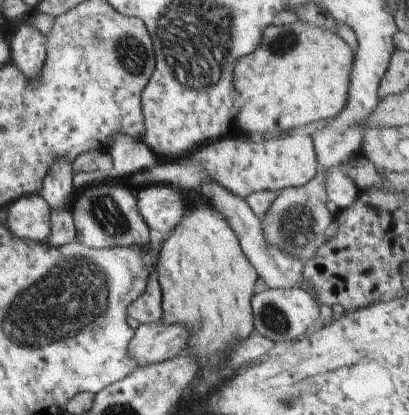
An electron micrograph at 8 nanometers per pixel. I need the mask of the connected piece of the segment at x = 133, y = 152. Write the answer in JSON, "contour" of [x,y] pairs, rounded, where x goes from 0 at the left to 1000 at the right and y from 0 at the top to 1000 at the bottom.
{"contour":[[[276,325],[264,364],[274,371],[279,407],[267,414],[274,431],[313,427],[359,402],[379,402],[384,378],[350,354],[350,345],[320,325]]]}

